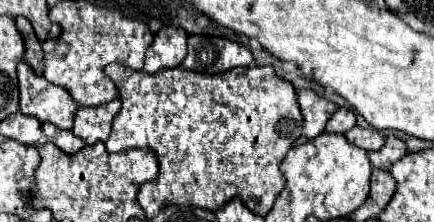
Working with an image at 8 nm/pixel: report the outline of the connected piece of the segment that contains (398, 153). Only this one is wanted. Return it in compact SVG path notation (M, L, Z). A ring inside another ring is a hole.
M388 136L378 152L368 152L372 168L380 168L380 170L390 170L390 166L402 156L406 156L406 144L396 136Z

